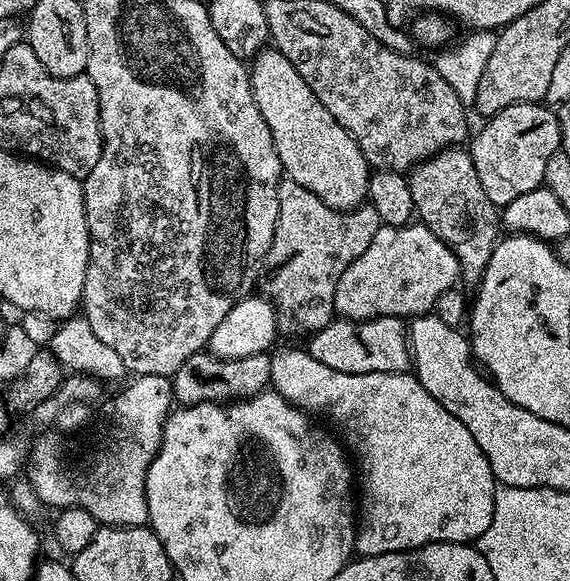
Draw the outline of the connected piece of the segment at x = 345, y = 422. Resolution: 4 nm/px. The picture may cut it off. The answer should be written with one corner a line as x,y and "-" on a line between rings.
285,347
282,351
274,350
271,355
271,377
269,382
272,390
277,391
281,396
292,403
294,407
300,407
306,413
318,411
321,415
326,415
339,432
348,454
355,460
355,471
359,476
359,522
357,524
357,545
355,548
358,556
382,555
392,551
410,551
413,547
422,547
428,543
468,543
472,544
485,530
487,525
491,525
491,517
495,513
495,489
499,486
493,477
493,470
483,453
479,449
479,444
475,442
475,437
471,437
471,432
459,417
451,417
427,389
417,380
416,374
402,373
392,375
391,373
339,373
335,369
327,369
323,361
319,361
315,356
310,355
308,350
297,347

